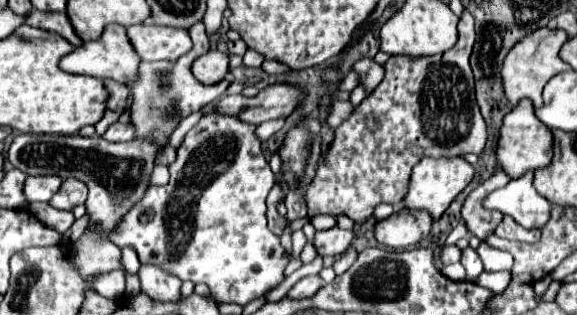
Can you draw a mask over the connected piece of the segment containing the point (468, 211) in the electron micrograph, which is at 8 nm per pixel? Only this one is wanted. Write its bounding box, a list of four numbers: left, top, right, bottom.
[461,168,511,240]

